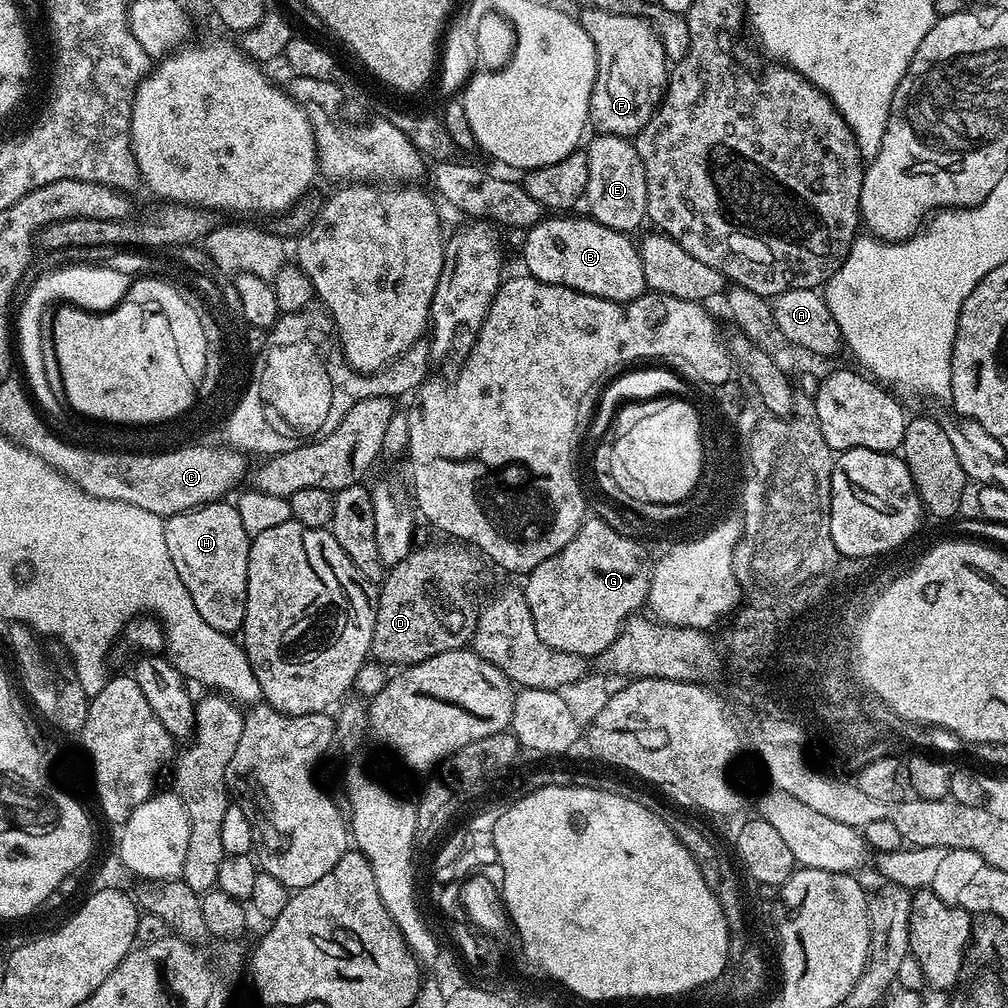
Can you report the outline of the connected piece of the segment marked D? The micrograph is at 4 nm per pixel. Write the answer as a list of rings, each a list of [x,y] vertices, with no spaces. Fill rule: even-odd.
[[[463,542],[444,543],[448,544],[428,544],[425,548],[413,547],[411,554],[402,558],[402,562],[387,569],[375,597],[376,621],[371,655],[379,663],[385,666],[417,664],[426,658],[434,658],[434,654],[439,652],[465,647],[476,633],[478,607],[476,608],[476,596],[472,591],[480,580],[480,571],[483,570],[485,561],[481,553]]]

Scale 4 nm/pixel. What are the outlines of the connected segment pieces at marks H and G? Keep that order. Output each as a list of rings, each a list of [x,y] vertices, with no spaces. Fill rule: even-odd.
[[[228,500],[204,504],[200,508],[167,517],[164,529],[170,560],[183,585],[190,591],[198,614],[214,630],[237,633],[244,625],[251,544],[237,505]]]
[[[585,519],[583,526],[578,530],[578,534],[574,534],[574,538],[570,538],[570,542],[566,542],[566,546],[562,546],[562,550],[558,550],[558,554],[554,554],[550,558],[546,558],[546,562],[542,562],[533,570],[527,573],[526,580],[528,585],[522,588],[526,602],[530,606],[530,614],[534,618],[534,626],[538,630],[538,638],[542,638],[542,642],[546,642],[546,646],[550,646],[559,652],[566,654],[574,654],[585,658],[599,657],[606,649],[611,646],[621,634],[621,631],[629,619],[637,615],[636,612],[642,609],[648,602],[648,583],[650,581],[650,560],[644,557],[644,548],[636,540],[631,540],[628,536],[623,536],[616,528],[611,528],[604,520]]]

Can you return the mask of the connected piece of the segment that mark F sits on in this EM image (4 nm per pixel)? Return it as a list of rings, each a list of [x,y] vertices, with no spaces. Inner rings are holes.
[[[586,8],[578,16],[582,30],[590,34],[596,51],[596,81],[592,87],[592,97],[588,107],[588,118],[591,127],[597,133],[606,136],[627,136],[634,138],[649,122],[656,112],[656,106],[668,87],[670,62],[664,53],[658,34],[647,20],[626,14],[610,14],[610,10]]]

